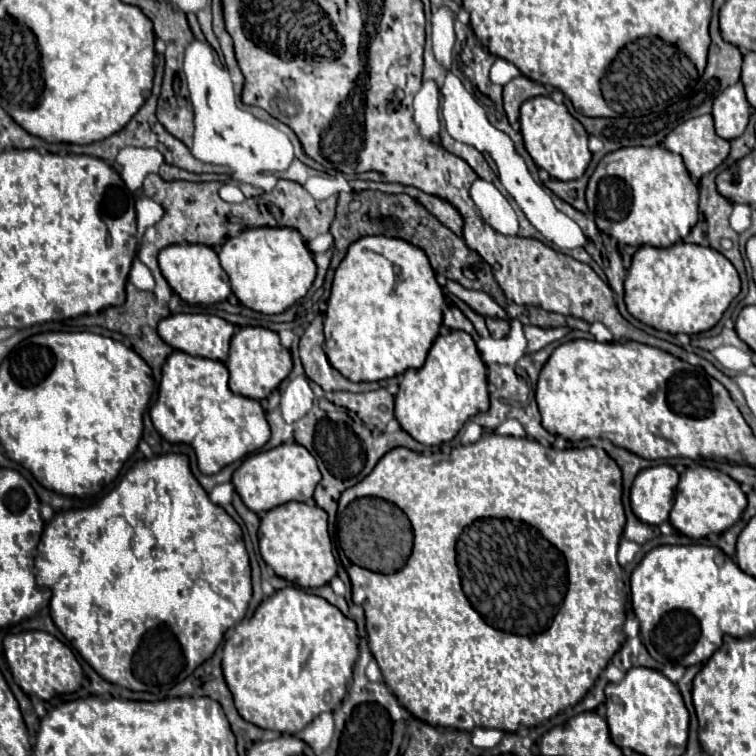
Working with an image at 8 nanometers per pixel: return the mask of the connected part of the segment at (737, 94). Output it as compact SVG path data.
M737 82L725 88L713 102L713 120L717 136L733 140L741 136L749 122L749 102L745 98L743 84Z

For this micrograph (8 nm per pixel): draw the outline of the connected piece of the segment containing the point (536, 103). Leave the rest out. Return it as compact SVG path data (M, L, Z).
M547 96L531 98L521 104L519 124L525 150L539 168L549 172L551 178L569 182L583 176L585 168L591 162L591 152L587 148L587 132L581 122L567 112L565 104L557 104Z

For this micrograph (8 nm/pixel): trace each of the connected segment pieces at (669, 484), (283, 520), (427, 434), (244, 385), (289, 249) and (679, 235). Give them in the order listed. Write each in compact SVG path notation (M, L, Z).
M659 464L639 472L631 486L631 508L633 514L651 526L659 526L669 518L675 500L675 488L679 474L667 466Z
M287 502L265 512L259 528L259 552L265 564L271 566L279 578L289 580L299 588L325 586L337 572L337 562L327 530L327 512L319 506Z
M453 330L435 338L423 368L413 370L409 368L399 378L399 392L395 394L395 418L401 428L411 434L417 442L425 446L443 444L455 438L459 428L475 414L487 412L489 408L489 392L487 392L487 366L483 364L473 338L463 330Z
M239 328L233 338L231 338L229 348L229 360L225 362L229 370L229 388L235 394L253 398L253 400L263 400L267 398L291 372L290 351L281 346L279 336L273 330L267 328Z
M247 228L221 246L219 260L239 302L261 314L285 312L307 294L315 280L313 254L293 228Z
M631 146L631 148L619 148L615 152L609 152L597 164L587 184L587 206L595 218L597 228L613 236L617 242L629 244L629 246L649 244L655 248L667 248L683 240L691 232L691 228L697 224L699 190L689 178L683 158L679 154L673 154L661 146L655 146L655 148Z

